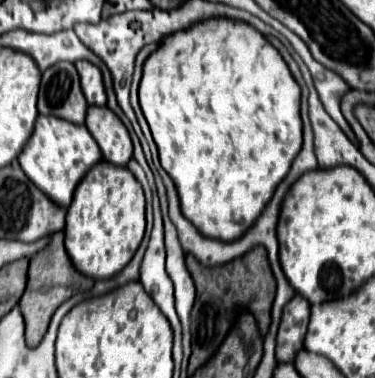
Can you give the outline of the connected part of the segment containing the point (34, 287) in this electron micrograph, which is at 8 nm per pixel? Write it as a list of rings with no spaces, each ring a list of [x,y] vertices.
[[[62,231],[54,233],[50,245],[30,261],[28,285],[20,299],[22,315],[26,321],[26,345],[36,347],[42,341],[42,337],[50,325],[50,317],[54,315],[54,309],[58,309],[58,305],[62,305],[62,301],[68,301],[72,295],[76,295],[78,289],[90,289],[90,285],[92,285],[92,281],[74,269],[68,253],[64,249],[64,233]]]

